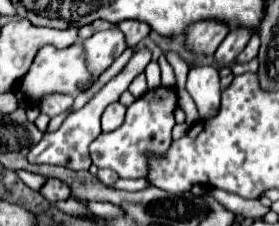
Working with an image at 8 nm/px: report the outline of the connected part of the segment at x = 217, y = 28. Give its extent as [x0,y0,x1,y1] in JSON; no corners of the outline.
[187,19,231,55]

